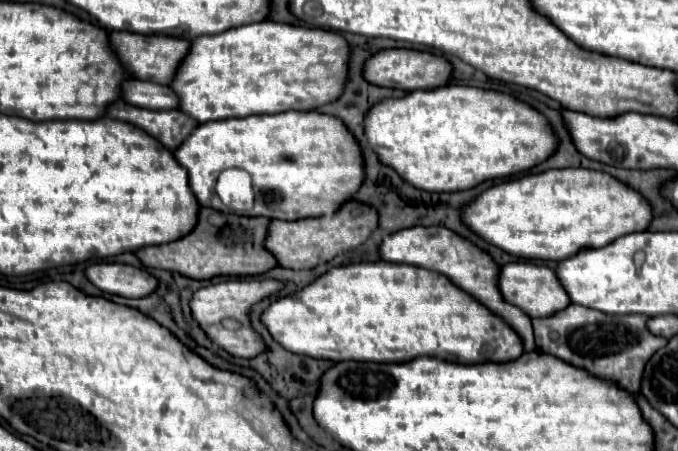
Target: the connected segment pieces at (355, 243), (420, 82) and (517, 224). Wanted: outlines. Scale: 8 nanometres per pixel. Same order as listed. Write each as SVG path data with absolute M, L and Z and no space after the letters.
M360 200L346 202L338 214L330 218L304 218L296 222L272 220L270 234L266 240L266 248L274 252L276 260L284 268L302 270L316 268L322 262L330 262L332 258L346 254L368 240L368 236L378 228L378 212L374 206L364 204Z
M394 48L394 50L382 50L376 56L372 56L366 64L364 76L368 82L386 86L386 88L400 88L406 92L414 90L432 90L446 86L452 76L452 64L442 58L434 56L430 52L420 52L420 50L406 50L406 48Z
M564 168L488 188L464 208L462 220L484 240L514 256L560 262L580 250L600 248L620 236L644 232L652 222L652 206L638 190L606 172Z

